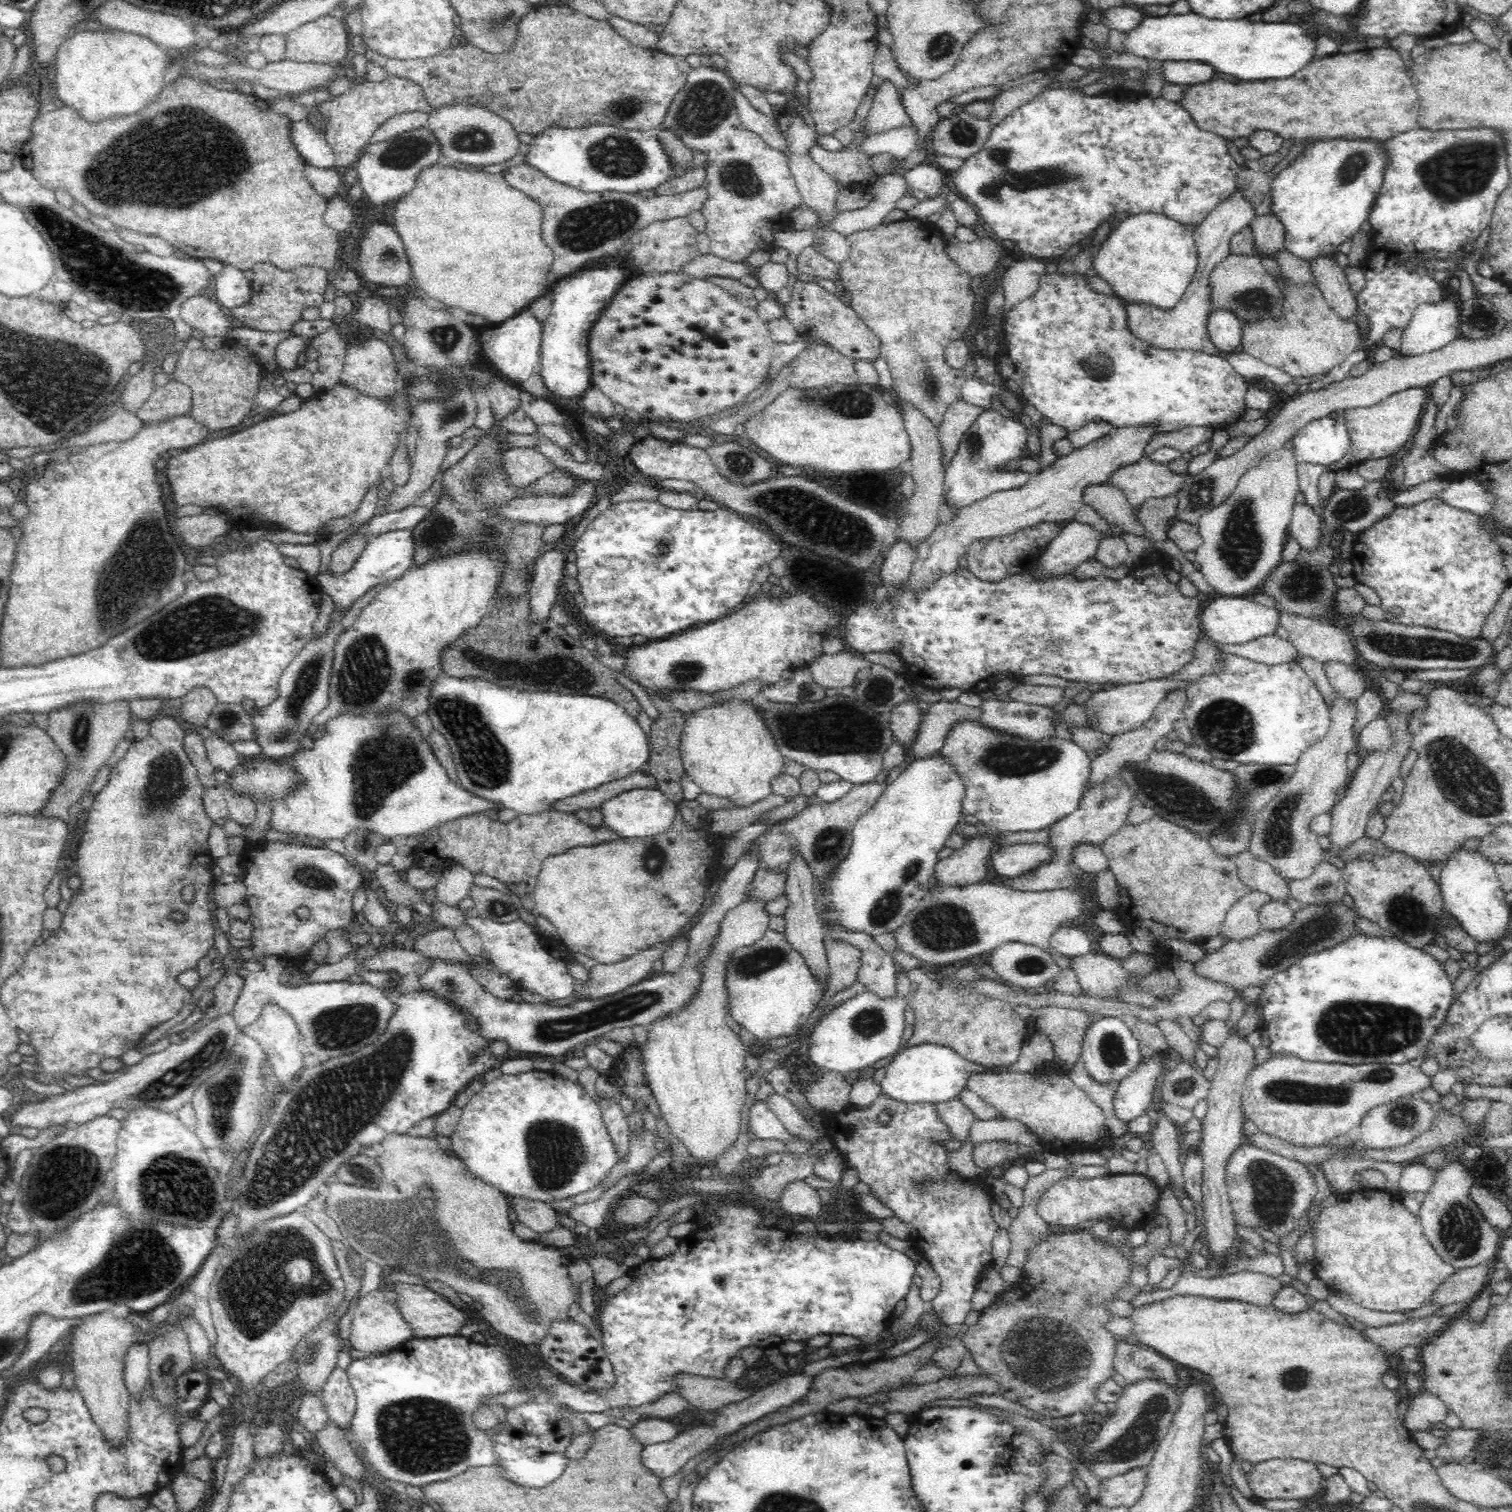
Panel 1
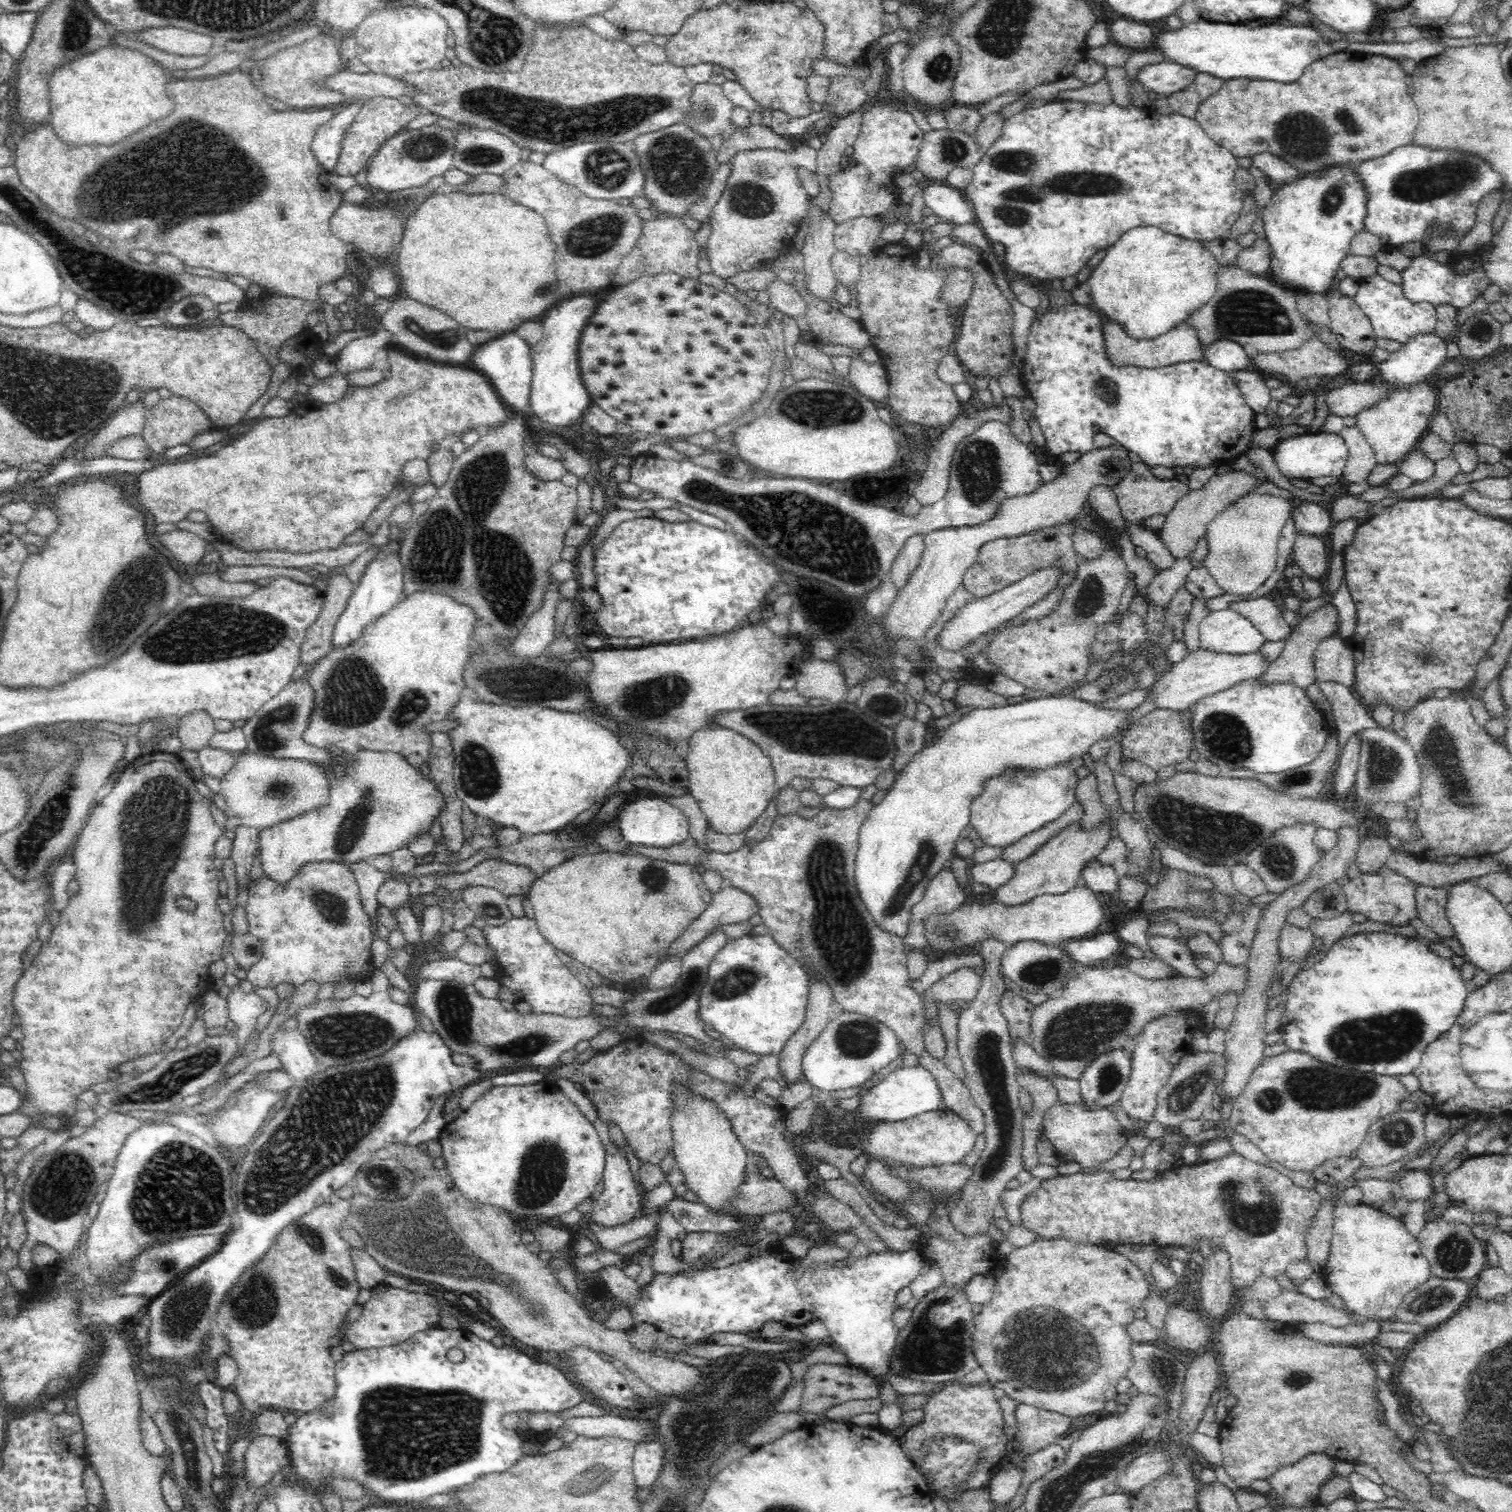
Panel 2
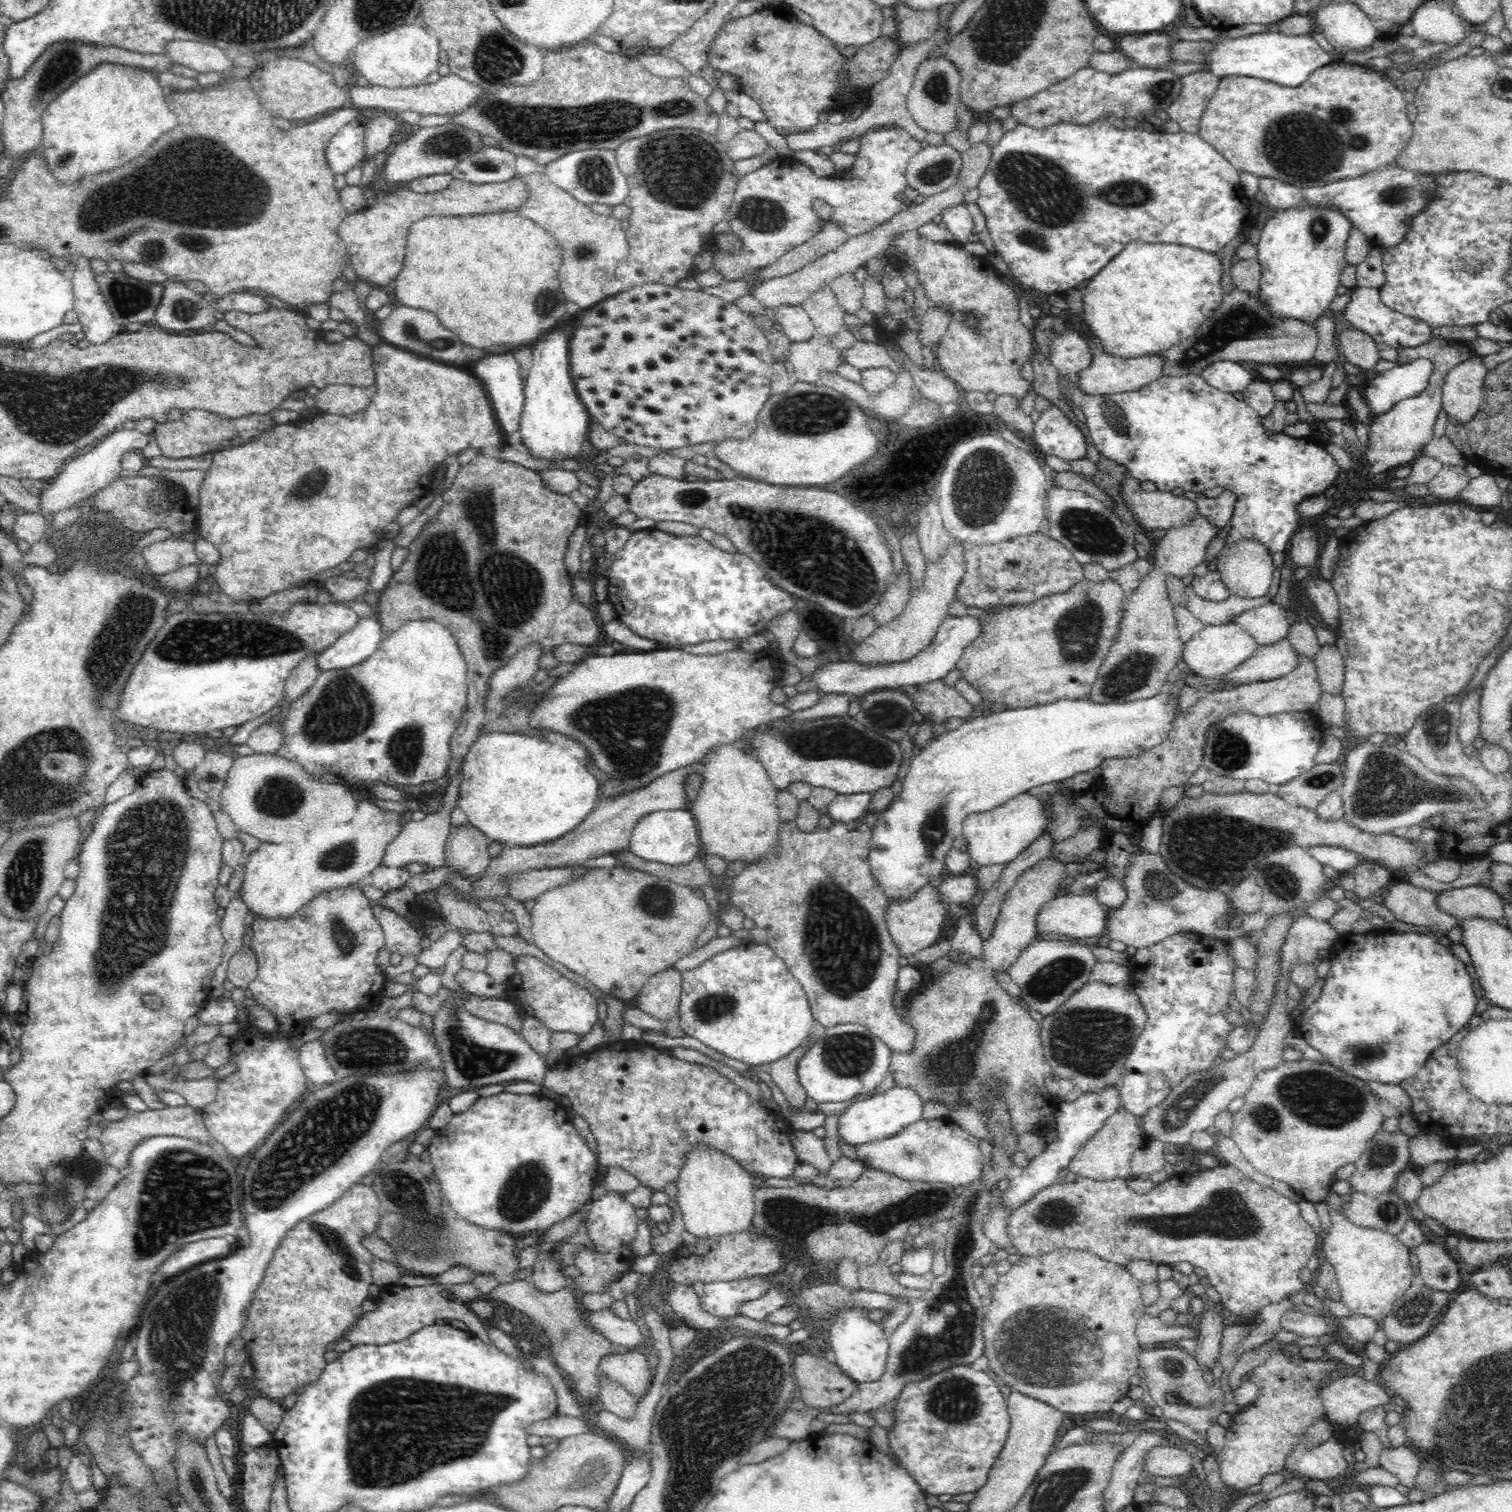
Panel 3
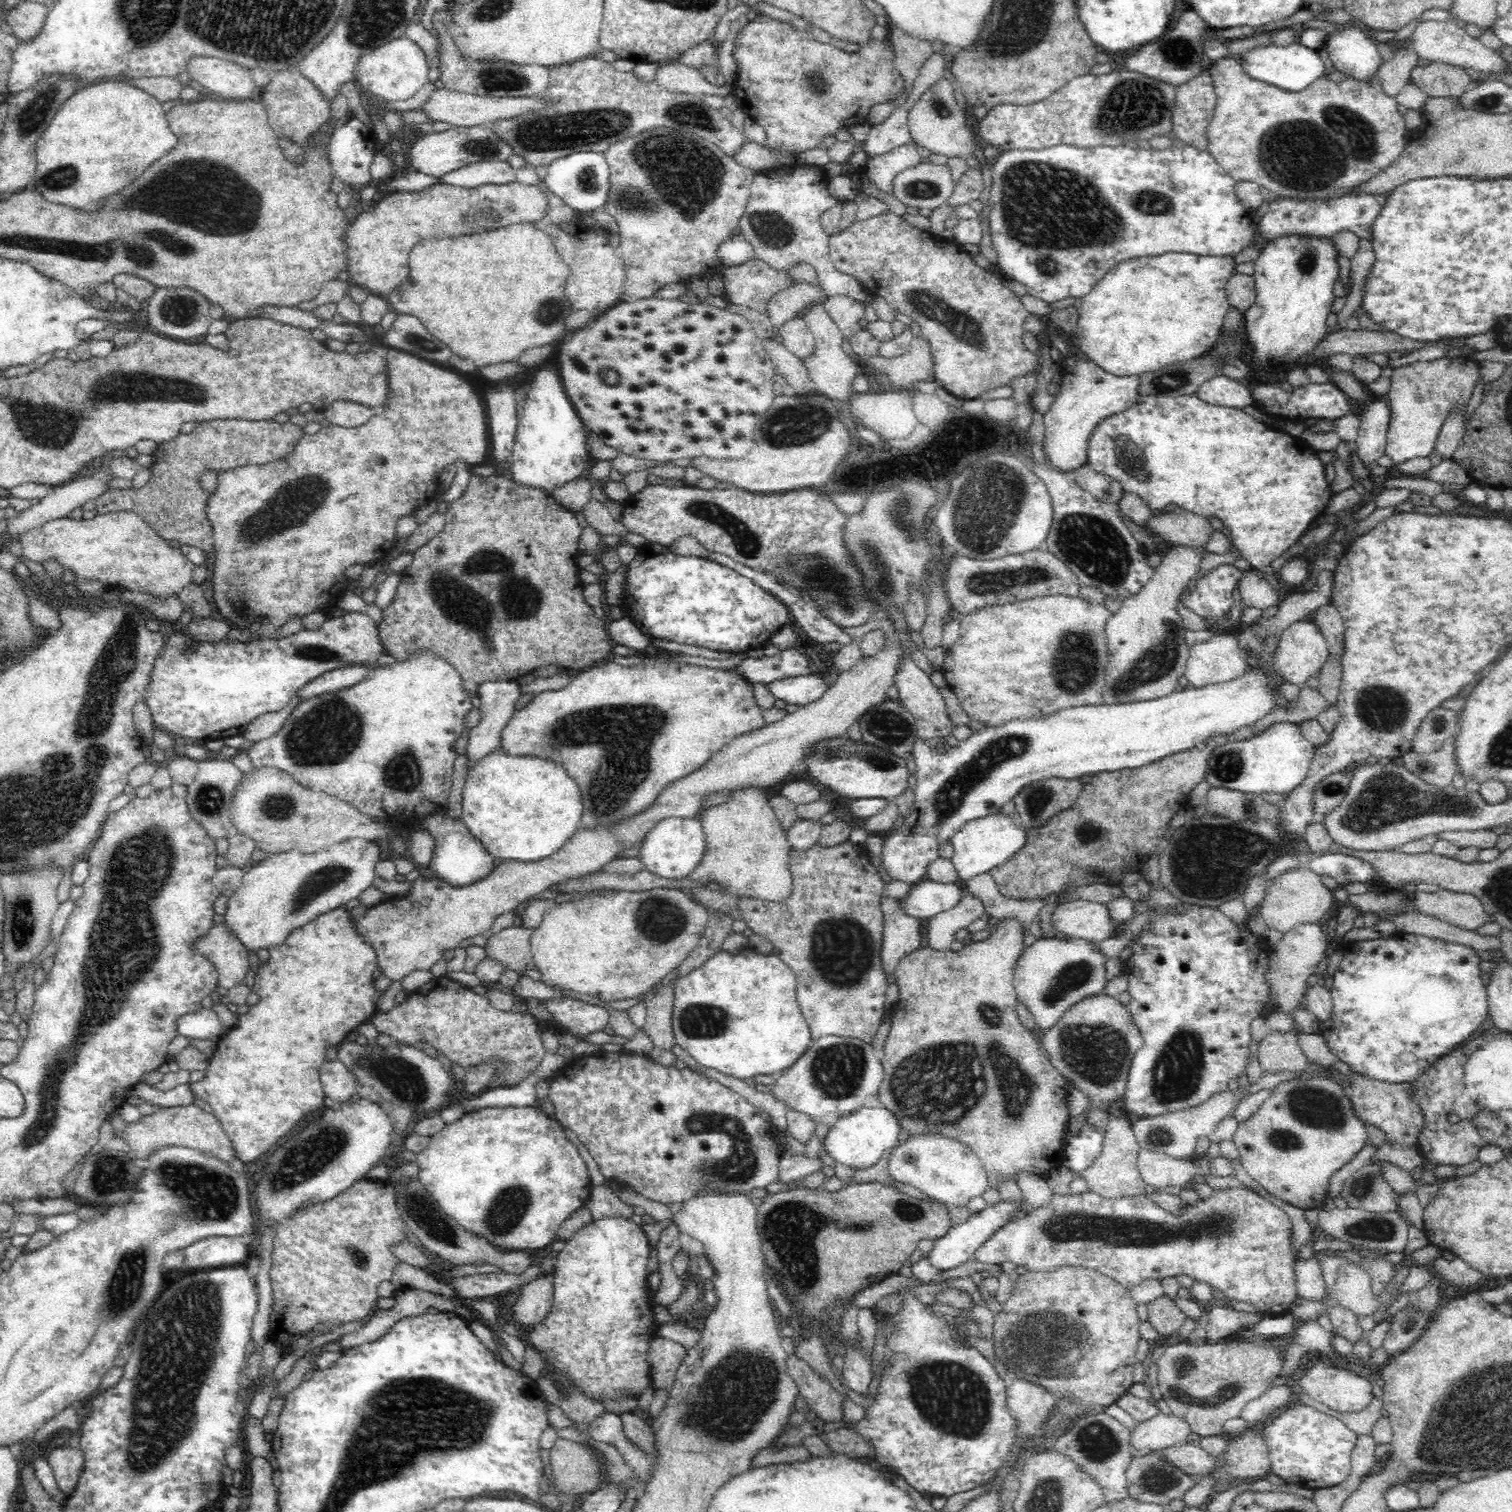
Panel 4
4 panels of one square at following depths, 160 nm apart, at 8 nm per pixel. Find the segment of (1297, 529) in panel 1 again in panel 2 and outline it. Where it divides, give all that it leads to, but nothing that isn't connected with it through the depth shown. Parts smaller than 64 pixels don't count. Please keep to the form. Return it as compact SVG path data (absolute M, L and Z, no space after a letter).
M1302 530L1296 532L1292 558L1303 570L1304 577L1315 581L1319 581L1324 576L1330 562L1323 538L1305 534Z

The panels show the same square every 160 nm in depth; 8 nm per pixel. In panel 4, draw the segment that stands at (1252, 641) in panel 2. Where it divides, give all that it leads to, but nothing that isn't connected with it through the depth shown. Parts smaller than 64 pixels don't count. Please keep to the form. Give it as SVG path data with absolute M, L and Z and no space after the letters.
M1238 631L1213 632L1212 636L1208 637L1208 640L1198 641L1190 647L1184 675L1190 682L1193 691L1214 684L1232 682L1232 680L1244 676L1244 672L1246 672L1249 660L1253 657L1253 654L1240 648L1237 635Z

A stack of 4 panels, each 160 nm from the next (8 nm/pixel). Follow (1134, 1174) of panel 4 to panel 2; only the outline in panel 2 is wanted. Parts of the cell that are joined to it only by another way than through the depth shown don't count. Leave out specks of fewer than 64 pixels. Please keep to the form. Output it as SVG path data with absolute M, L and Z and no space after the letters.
M1056 1099L1041 1115L1044 1136L1050 1140L1055 1152L1067 1156L1068 1162L1078 1162L1081 1167L1094 1166L1116 1156L1128 1144L1125 1131L1110 1109L1088 1108L1086 1105L1068 1104Z

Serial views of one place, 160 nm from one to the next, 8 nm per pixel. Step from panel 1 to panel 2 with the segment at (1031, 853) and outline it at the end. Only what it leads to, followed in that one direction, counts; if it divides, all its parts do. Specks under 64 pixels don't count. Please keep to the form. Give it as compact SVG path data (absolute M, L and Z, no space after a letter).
M1002 856L982 864L971 865L968 869L969 880L988 886L994 892L997 886L1006 884L1010 880L1015 865L1010 859L1004 859Z

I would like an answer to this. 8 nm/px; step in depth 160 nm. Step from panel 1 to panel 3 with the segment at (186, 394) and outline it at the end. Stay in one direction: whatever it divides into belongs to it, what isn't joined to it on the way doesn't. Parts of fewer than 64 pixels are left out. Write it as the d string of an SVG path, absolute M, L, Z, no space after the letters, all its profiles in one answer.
M193 408L182 412L182 416L178 420L158 421L151 436L154 442L158 442L159 450L162 452L161 456L165 461L167 458L194 457L233 447L238 443L253 439L262 429L271 427L274 422L270 414L241 416L230 420L202 409Z

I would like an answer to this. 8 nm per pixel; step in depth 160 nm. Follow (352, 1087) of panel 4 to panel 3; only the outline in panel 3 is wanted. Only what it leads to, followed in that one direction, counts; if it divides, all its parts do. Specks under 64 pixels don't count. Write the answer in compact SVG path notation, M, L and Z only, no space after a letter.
M314 1040L297 1047L298 1063L302 1068L302 1074L314 1082L314 1084L326 1084L338 1078L337 1074L324 1059L324 1052L321 1050L320 1043Z

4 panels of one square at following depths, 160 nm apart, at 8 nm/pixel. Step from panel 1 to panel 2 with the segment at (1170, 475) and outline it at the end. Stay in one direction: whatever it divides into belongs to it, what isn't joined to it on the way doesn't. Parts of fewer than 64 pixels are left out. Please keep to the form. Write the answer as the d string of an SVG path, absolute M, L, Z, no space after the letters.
M1133 462L1130 472L1118 484L1112 486L1112 490L1118 497L1118 503L1122 507L1125 520L1136 524L1140 520L1146 520L1148 516L1154 516L1154 514L1167 516L1168 512L1174 508L1176 501L1180 500L1190 488L1185 479L1181 477L1160 480L1152 474L1151 468L1146 463Z

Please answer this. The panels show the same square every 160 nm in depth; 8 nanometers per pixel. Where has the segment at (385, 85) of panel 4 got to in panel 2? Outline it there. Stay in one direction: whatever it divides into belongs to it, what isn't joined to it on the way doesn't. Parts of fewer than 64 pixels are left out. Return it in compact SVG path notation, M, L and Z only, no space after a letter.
M418 4L374 9L355 30L357 56L370 72L398 78L406 72L436 68L445 59L448 23L442 13Z

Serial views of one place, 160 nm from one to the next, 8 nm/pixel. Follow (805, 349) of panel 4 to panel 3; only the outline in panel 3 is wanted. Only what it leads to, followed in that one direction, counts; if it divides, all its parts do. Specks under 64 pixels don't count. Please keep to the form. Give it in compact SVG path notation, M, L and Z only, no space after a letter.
M780 303L773 312L790 342L805 343L814 336L814 323L800 303Z

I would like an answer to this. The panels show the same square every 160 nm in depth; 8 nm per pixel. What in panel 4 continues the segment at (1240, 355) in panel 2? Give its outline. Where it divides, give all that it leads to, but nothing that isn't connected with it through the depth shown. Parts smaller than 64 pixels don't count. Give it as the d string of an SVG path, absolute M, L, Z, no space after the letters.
M1217 373L1198 387L1198 395L1208 403L1228 405L1228 407L1244 408L1253 405L1250 385L1245 381L1232 379L1224 373Z

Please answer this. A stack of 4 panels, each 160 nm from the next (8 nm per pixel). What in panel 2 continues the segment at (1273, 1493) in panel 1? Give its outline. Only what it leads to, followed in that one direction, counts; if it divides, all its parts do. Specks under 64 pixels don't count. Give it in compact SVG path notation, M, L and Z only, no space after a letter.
M1312 1454L1291 1465L1279 1466L1265 1480L1270 1484L1270 1490L1280 1496L1280 1506L1304 1508L1318 1502L1320 1490L1333 1476L1334 1467L1334 1459L1323 1454Z

